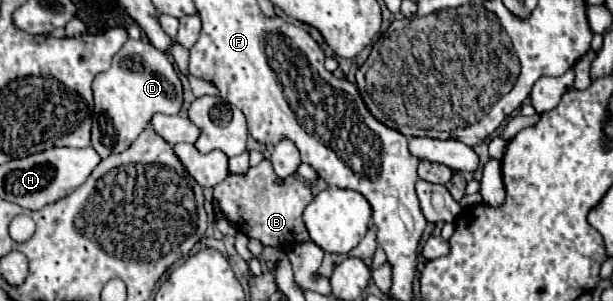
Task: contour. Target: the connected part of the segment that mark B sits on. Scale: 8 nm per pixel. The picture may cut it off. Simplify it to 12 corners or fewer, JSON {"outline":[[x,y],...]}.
{"outline":[[266,158],[214,186],[220,218],[262,246],[310,240],[314,194]]}

